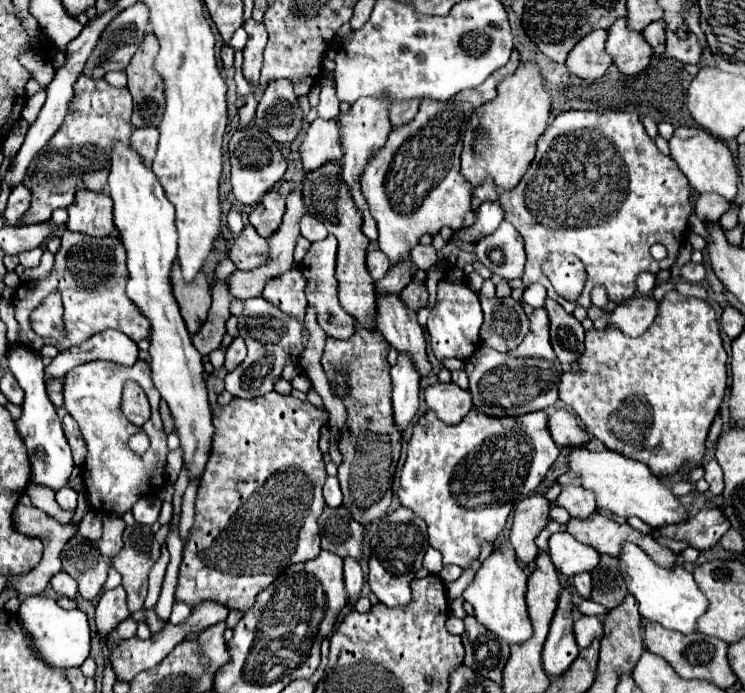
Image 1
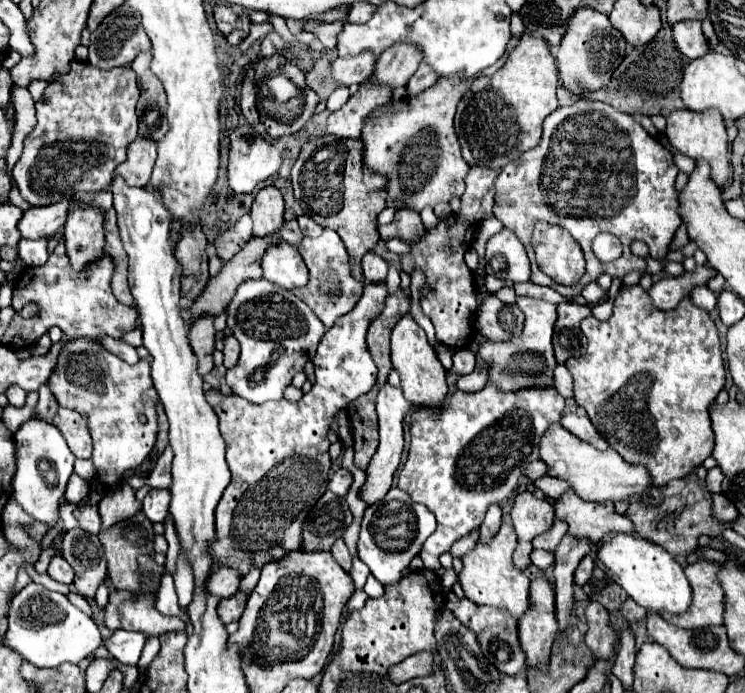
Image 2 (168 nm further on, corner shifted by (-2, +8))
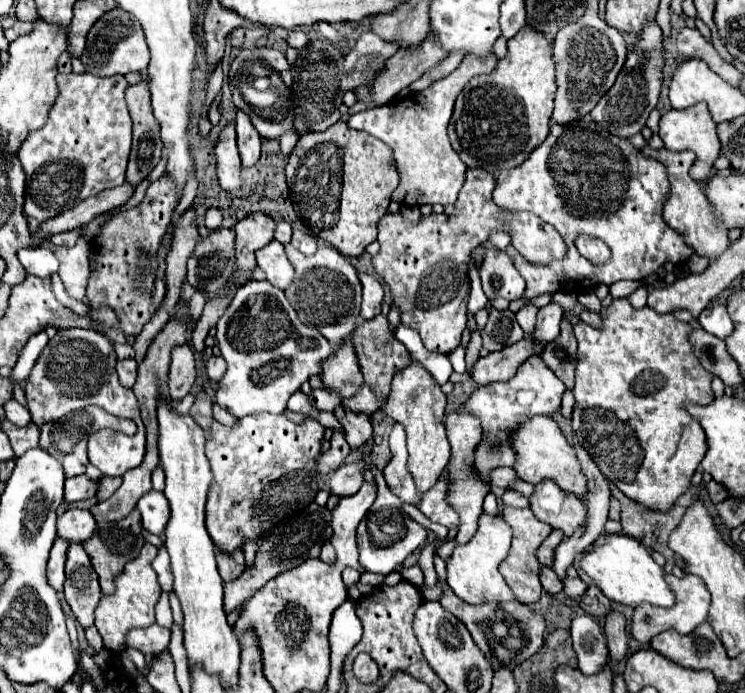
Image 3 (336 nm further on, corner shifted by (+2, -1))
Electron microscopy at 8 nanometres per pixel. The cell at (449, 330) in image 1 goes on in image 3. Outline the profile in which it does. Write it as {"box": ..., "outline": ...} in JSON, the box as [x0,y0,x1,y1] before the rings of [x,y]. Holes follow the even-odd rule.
{"box":[372,168,566,354],"outline":[[[470,168],[456,200],[456,210],[450,216],[432,212],[418,222],[410,222],[402,214],[384,214],[378,220],[380,252],[372,256],[372,266],[388,284],[392,304],[400,308],[402,324],[416,330],[430,352],[450,354],[460,346],[466,328],[466,302],[470,296],[468,262],[472,250],[484,244],[492,232],[508,232],[518,252],[532,262],[546,264],[566,254],[560,234],[536,214],[514,214],[496,206],[492,200],[494,186],[492,174]]]}

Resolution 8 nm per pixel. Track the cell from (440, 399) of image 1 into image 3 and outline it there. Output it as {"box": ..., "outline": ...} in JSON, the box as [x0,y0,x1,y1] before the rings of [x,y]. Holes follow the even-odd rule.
{"box":[472,336,544,386],"outline":[[[524,336],[522,340],[514,342],[512,346],[506,346],[500,352],[492,352],[492,354],[480,358],[472,370],[472,378],[480,386],[486,386],[486,384],[496,382],[496,380],[510,380],[516,374],[518,366],[526,358],[540,354],[542,348],[544,346],[540,342],[534,342],[532,338]]]}

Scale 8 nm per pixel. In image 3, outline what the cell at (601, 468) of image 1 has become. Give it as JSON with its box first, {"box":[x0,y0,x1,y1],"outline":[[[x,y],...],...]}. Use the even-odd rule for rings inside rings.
{"box":[510,416,586,496],"outline":[[[532,416],[530,420],[522,422],[514,430],[514,434],[510,434],[510,446],[516,454],[512,470],[520,476],[520,480],[530,482],[530,484],[536,484],[540,480],[552,480],[564,492],[572,492],[578,496],[582,496],[586,492],[586,480],[584,480],[584,474],[578,466],[576,452],[566,442],[558,424],[550,416]]]}

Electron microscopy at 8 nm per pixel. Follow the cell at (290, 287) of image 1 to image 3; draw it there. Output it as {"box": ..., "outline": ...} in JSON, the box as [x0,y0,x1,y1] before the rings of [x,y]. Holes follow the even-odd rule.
{"box":[256,240,294,290],"outline":[[[272,240],[264,248],[260,248],[256,252],[256,260],[258,260],[258,266],[266,272],[266,280],[270,284],[278,286],[280,290],[286,290],[286,286],[290,286],[294,268],[290,268],[290,262],[284,254],[284,246],[280,242]]]}

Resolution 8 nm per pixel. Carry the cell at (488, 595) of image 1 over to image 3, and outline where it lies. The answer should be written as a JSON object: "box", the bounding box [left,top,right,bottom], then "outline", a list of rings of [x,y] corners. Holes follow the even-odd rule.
{"box":[446,512,514,604],"outline":[[[482,512],[478,518],[478,530],[470,538],[470,542],[456,546],[452,556],[446,560],[446,580],[454,594],[470,604],[482,604],[482,602],[510,602],[514,600],[514,594],[510,594],[510,588],[506,586],[502,574],[498,572],[500,562],[506,558],[512,542],[512,530],[500,516],[490,516]]]}

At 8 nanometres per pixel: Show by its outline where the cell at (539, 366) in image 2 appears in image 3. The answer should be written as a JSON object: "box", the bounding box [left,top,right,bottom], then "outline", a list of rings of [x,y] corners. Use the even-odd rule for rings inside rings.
{"box":[532,302,564,344],"outline":[[[556,302],[546,304],[538,312],[538,324],[536,324],[536,330],[534,330],[532,336],[538,342],[544,342],[544,344],[550,342],[550,340],[554,340],[554,338],[558,338],[562,318],[564,318],[564,310],[562,310],[560,304],[556,304]]]}

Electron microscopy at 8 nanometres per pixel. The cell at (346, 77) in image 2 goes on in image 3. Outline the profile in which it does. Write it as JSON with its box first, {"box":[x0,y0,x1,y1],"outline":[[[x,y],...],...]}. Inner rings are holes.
{"box":[346,32,398,72],"outline":[[[364,32],[358,42],[354,44],[354,48],[348,52],[346,56],[346,72],[354,70],[354,64],[360,56],[366,56],[366,54],[374,54],[374,56],[382,56],[384,60],[388,60],[390,56],[394,56],[394,52],[398,50],[398,46],[394,42],[388,42],[388,40],[382,40],[378,38],[378,34],[374,32]]]}

